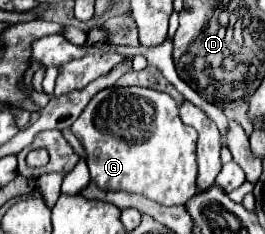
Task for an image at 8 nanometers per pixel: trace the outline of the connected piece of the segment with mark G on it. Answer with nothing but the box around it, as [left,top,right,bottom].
[71,87,197,205]

